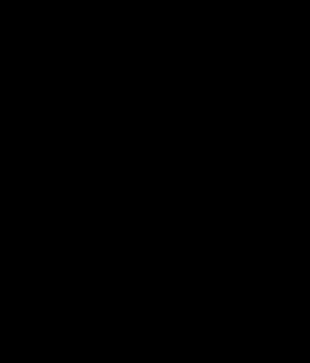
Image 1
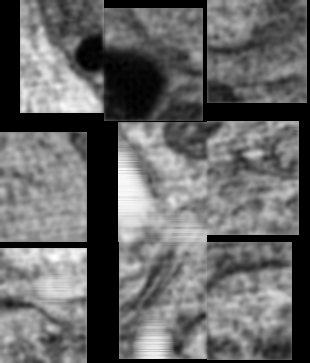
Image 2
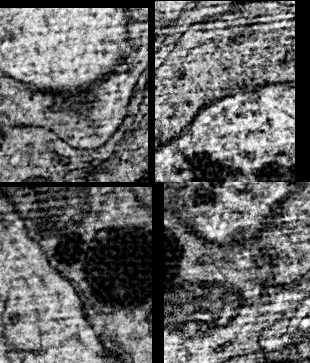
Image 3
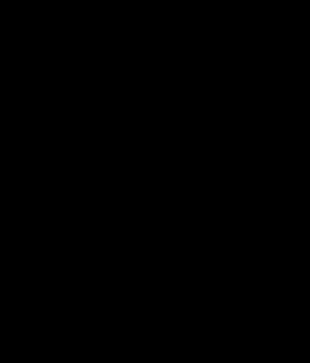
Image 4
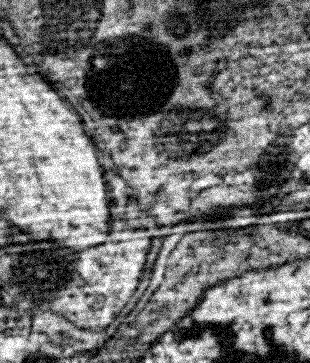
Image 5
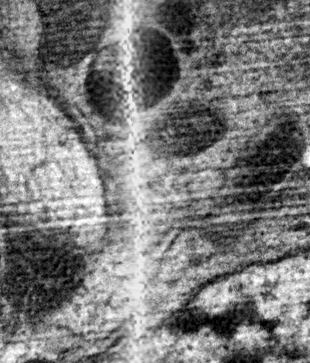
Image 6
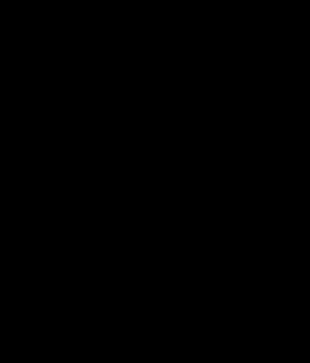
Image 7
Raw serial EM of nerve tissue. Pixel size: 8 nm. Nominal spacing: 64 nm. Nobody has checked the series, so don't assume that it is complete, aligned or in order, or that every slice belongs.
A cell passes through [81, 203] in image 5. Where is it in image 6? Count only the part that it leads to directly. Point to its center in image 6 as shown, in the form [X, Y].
[42, 168]

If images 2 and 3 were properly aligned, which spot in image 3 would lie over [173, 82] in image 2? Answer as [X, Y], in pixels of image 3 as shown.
[186, 256]

